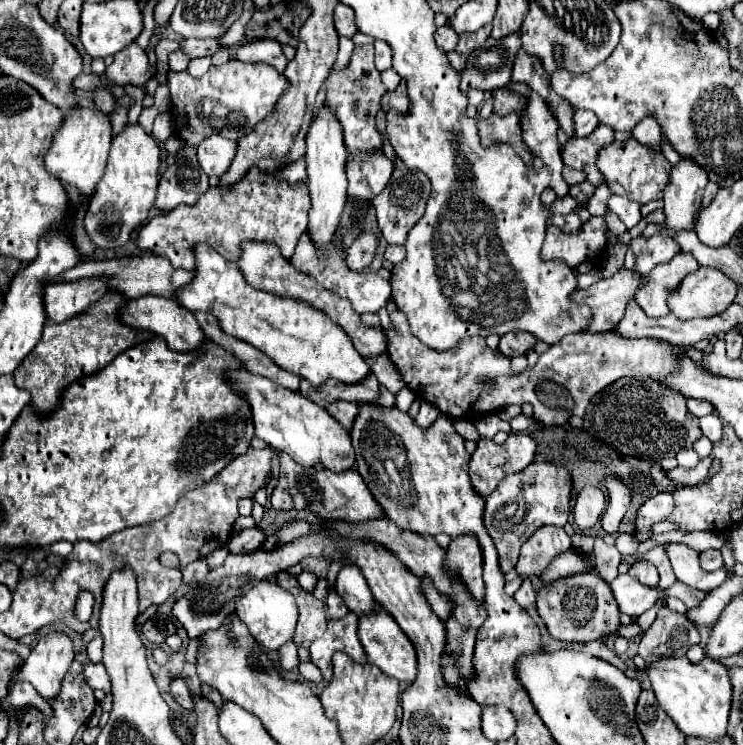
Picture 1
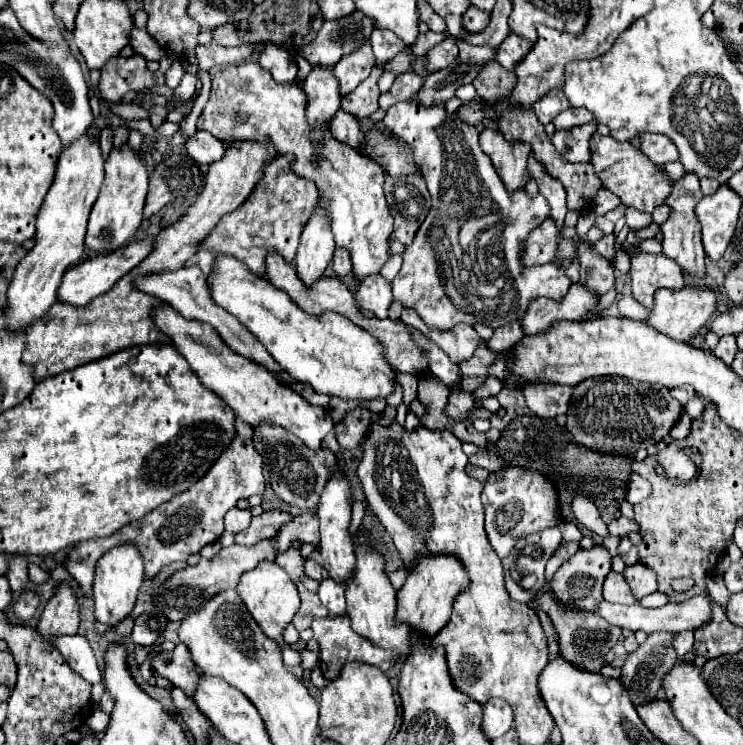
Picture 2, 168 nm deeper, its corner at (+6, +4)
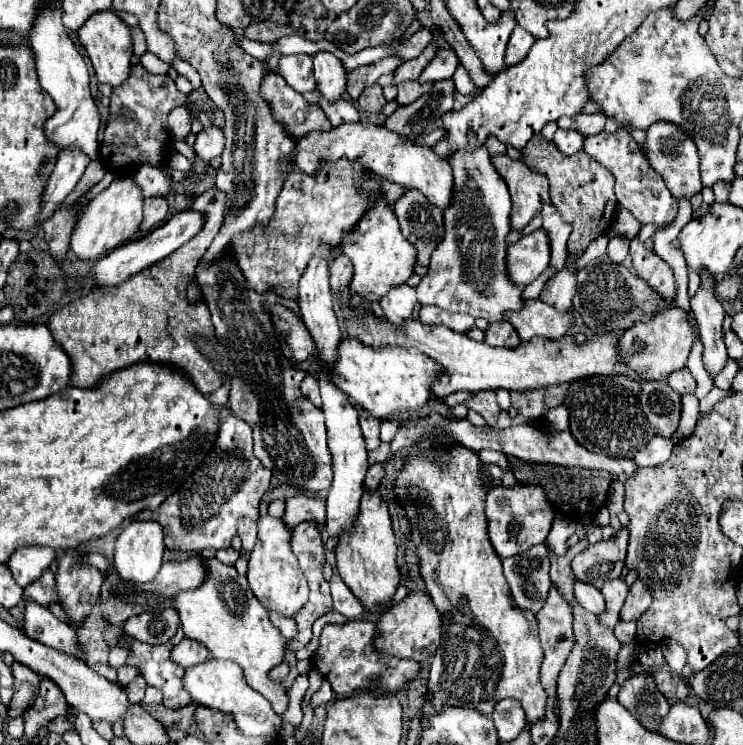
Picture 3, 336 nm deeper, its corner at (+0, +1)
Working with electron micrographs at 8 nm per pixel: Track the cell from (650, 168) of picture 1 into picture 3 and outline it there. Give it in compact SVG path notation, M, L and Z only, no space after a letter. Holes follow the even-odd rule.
M617 130L613 134L599 132L595 136L587 136L583 150L613 172L617 202L625 206L641 224L671 224L675 220L677 200L673 200L669 188L665 188L665 180L661 180L661 176L649 168L649 162L629 132Z

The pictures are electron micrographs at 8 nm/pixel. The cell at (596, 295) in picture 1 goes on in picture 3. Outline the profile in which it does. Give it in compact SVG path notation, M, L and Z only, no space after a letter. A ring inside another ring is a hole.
M525 300L521 312L509 312L505 318L515 326L523 342L533 336L563 338L575 324L573 312L559 312L541 300Z

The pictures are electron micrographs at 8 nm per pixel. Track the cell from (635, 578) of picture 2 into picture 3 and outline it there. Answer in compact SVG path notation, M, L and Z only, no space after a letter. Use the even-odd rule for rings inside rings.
M637 578L621 608L621 614L619 614L621 620L637 620L651 606L651 600L653 600L651 594L653 592L649 588L645 588L645 584L641 584L641 580Z

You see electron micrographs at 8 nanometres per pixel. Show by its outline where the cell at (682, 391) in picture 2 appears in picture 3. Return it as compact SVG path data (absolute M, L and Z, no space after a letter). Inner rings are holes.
M681 368L673 374L669 374L667 382L679 394L693 394L695 392L695 378L691 376L691 372L687 368Z

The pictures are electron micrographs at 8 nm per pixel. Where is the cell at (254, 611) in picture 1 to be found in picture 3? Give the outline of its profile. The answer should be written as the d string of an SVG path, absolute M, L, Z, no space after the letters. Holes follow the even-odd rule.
M271 516L259 518L259 536L249 558L247 580L253 594L257 596L257 600L261 600L265 610L293 618L293 614L305 606L309 588L303 572L299 570L297 558L289 548L289 536L291 530L281 522L281 518L271 518Z

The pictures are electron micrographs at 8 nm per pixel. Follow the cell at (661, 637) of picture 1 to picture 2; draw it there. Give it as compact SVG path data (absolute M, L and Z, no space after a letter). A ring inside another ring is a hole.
M653 633L651 637L647 637L647 641L643 645L639 645L639 649L635 653L631 653L627 657L625 665L621 667L621 683L625 685L633 705L647 705L647 703L655 701L661 681L675 665L675 659L677 659L677 655L671 645L671 633Z

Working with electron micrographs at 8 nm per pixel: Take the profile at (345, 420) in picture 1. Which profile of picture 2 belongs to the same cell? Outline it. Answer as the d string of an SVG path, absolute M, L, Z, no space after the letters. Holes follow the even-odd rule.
M357 407L347 413L347 417L337 425L337 441L343 449L357 447L369 431L371 411L365 407Z

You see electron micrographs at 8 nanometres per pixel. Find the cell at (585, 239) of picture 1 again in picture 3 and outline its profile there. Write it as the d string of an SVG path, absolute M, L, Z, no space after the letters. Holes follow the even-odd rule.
M535 230L507 248L507 270L515 284L531 284L549 266L549 238Z

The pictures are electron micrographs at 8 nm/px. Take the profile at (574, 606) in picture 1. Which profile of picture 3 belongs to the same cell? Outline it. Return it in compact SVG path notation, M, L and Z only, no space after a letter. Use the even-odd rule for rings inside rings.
M627 528L617 532L609 542L591 544L571 560L571 570L579 582L603 588L607 580L621 578L627 552Z

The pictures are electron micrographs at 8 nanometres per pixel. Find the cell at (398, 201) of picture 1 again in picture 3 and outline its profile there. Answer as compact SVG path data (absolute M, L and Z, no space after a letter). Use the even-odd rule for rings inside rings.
M407 190L395 202L395 216L403 236L417 248L417 262L429 264L429 256L443 238L443 214L419 190Z

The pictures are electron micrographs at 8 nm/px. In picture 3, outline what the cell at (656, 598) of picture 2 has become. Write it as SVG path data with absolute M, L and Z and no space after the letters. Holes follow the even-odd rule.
M620 620L614 628L614 634L622 645L626 645L634 640L636 629L637 621L624 622Z

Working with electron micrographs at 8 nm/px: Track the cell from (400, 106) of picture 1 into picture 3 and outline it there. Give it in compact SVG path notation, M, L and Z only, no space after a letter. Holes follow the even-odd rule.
M403 82L397 86L399 88L399 94L397 94L397 104L399 106L405 106L409 102L413 102L415 98L419 98L423 92L427 92L427 86L425 84L419 84L419 82Z

